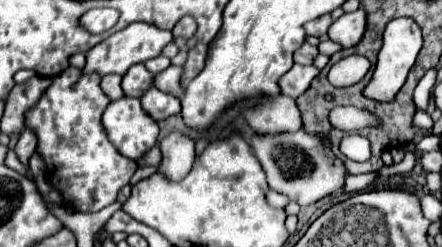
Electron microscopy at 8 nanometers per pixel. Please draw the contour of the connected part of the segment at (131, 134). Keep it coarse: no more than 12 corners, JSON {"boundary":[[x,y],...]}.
{"boundary":[[120,98],[104,110],[112,146],[140,160],[158,140],[138,98]]}

